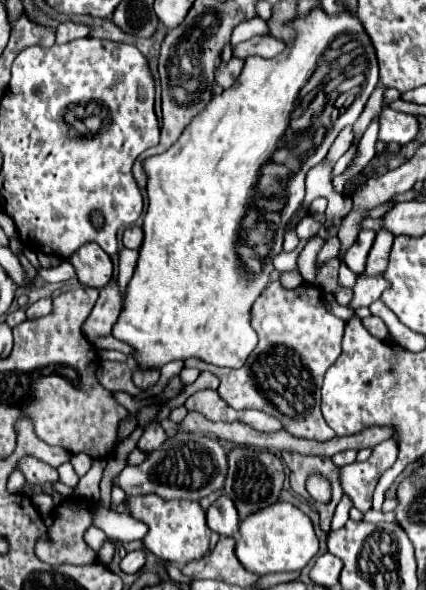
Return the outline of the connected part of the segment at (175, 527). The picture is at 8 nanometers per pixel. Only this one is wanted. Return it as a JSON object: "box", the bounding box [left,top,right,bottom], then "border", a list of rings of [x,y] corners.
{"box":[125,494,209,564],"border":[[[143,494],[129,496],[125,500],[129,514],[149,526],[149,532],[143,538],[143,546],[147,552],[155,554],[161,560],[169,560],[175,564],[187,564],[193,560],[201,560],[209,554],[209,534],[205,522],[205,510],[195,500],[163,500],[159,494]]]}

